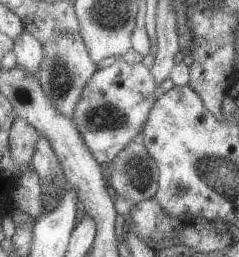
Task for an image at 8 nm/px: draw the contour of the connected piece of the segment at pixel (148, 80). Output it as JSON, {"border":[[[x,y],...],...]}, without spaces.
{"border":[[[117,58],[112,65],[96,71],[82,100],[76,104],[74,122],[86,146],[101,165],[106,167],[112,163],[130,142],[140,138],[158,96],[156,77],[146,64],[129,64]]]}

